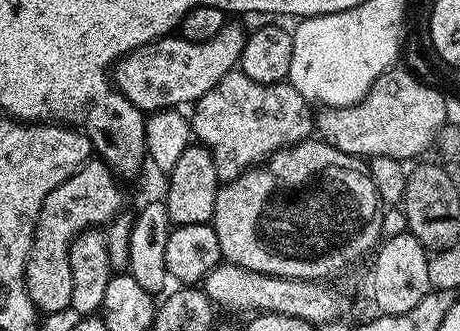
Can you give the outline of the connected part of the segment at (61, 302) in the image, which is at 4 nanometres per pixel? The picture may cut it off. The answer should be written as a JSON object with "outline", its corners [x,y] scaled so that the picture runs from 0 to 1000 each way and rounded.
{"outline":[[[200,480],[150,541],[141,541],[133,565],[115,565],[115,577],[98,589],[98,613],[89,613],[89,650],[80,662],[80,686],[54,807],[54,867],[63,879],[63,903],[72,903],[76,931],[87,949],[100,952],[154,931],[159,819],[150,819],[150,746],[170,704],[180,704],[200,686],[230,683],[257,653],[270,628],[267,571],[259,556],[263,556],[261,538],[241,520],[230,486]]]}

